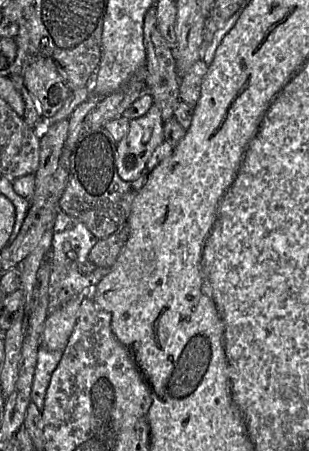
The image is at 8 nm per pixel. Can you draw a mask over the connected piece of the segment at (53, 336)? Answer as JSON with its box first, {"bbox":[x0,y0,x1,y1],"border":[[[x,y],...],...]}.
{"bbox":[41,297,83,350],"border":[[[73,297],[48,314],[41,335],[42,346],[48,350],[65,349],[77,322],[83,297]]]}

